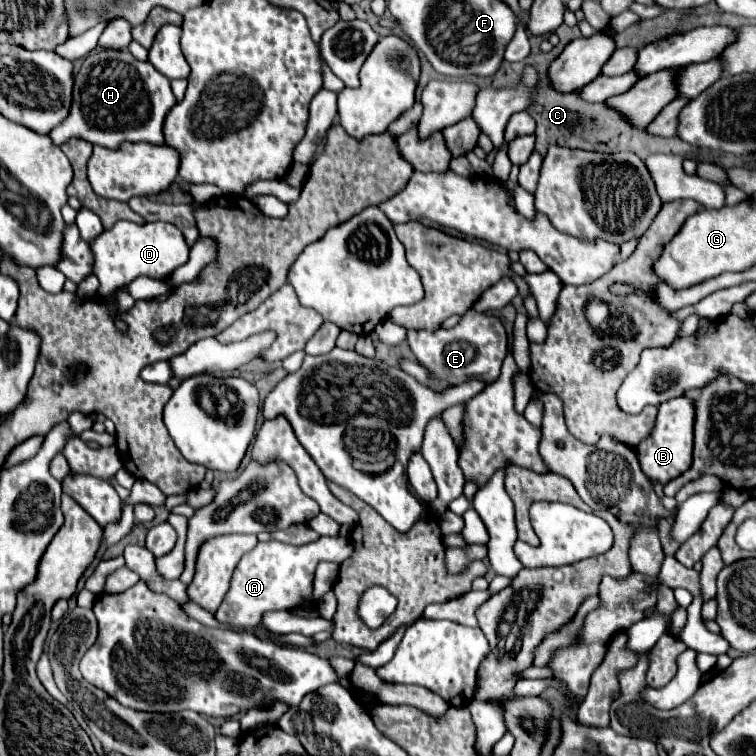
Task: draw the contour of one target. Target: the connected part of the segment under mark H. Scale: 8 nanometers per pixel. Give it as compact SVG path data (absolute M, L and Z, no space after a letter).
M92 50L82 64L82 70L74 76L74 96L68 118L56 126L48 136L56 146L64 144L68 138L76 136L104 148L116 148L120 142L148 142L164 144L164 118L168 110L176 104L176 98L170 90L170 80L160 74L150 62L138 62L128 50Z

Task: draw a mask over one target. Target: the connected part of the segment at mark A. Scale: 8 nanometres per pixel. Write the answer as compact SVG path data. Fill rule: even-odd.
M322 536L316 542L304 546L292 546L284 542L258 542L252 552L246 552L238 562L232 586L216 612L220 622L228 622L232 626L258 626L260 616L266 610L292 610L304 604L314 604L312 600L312 578L316 564L322 560L332 558L332 562L344 562L352 556L354 546L340 536L328 538Z

